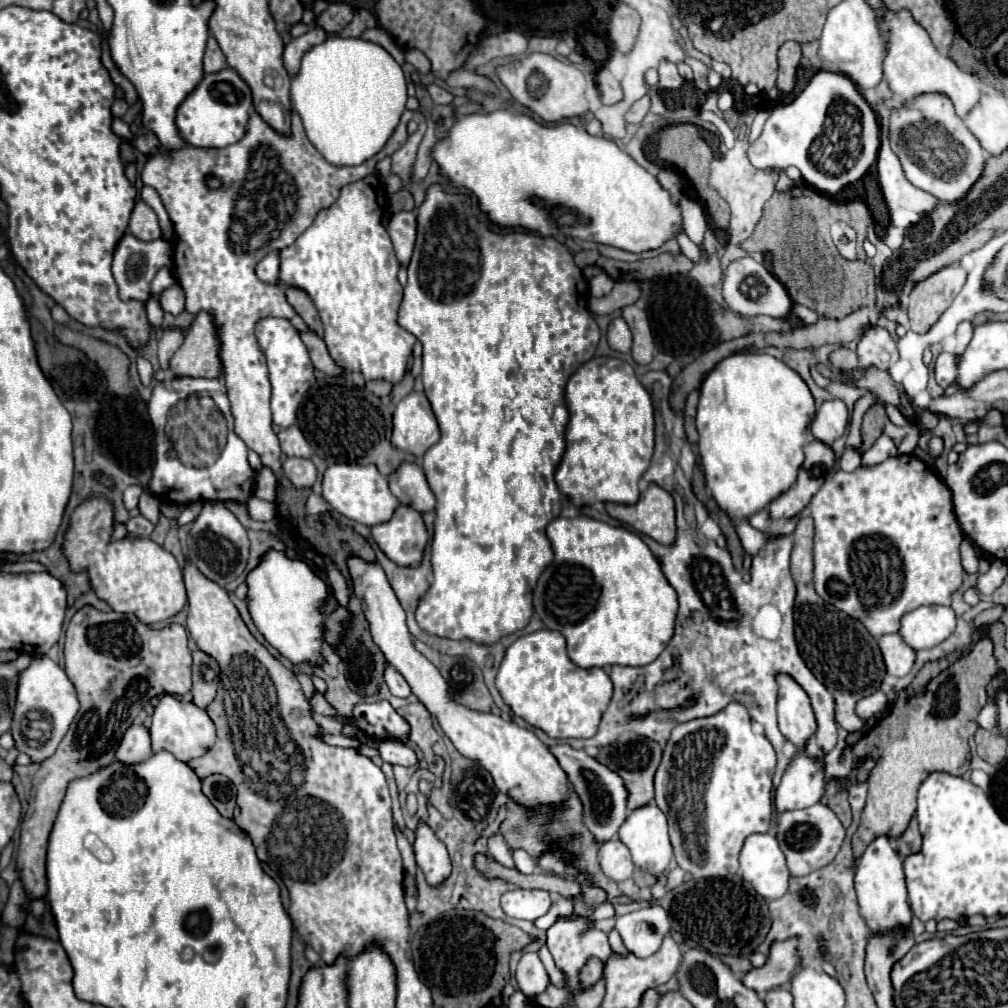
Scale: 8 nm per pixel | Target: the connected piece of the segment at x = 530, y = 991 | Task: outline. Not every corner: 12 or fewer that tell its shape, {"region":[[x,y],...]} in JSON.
{"region":[[523,953],[515,979],[527,997],[545,991],[549,976],[537,953]]}

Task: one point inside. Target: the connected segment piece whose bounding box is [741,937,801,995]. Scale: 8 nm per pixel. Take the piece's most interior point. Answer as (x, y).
(783, 960)

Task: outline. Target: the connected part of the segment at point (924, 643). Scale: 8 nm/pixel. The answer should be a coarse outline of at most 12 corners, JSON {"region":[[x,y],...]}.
{"region":[[953,609],[905,613],[899,635],[911,649],[935,647],[955,629]]}

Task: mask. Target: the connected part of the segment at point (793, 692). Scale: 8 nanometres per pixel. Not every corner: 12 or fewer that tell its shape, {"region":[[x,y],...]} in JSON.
{"region":[[779,675],[779,731],[803,751],[817,731],[809,697]]}

